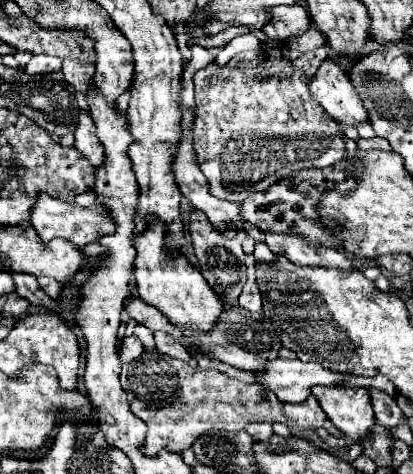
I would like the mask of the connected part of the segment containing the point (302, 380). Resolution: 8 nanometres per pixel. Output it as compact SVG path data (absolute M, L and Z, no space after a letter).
M272 360L264 372L256 372L258 374L258 382L264 384L266 388L270 388L282 402L294 402L300 404L310 396L310 388L324 384L324 386L344 386L348 374L340 374L340 372L332 372L328 368L322 368L320 364L314 362L302 362L302 360Z

